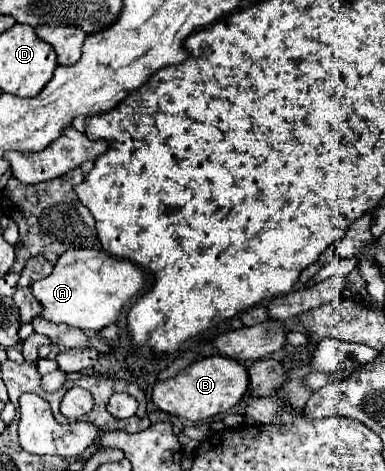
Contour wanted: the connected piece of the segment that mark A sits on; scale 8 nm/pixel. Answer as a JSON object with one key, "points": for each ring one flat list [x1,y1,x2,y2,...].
{"points":[[71,248,57,260,47,278,31,284,31,292,41,302,45,320,97,332,117,320,121,308,141,290,143,282,143,272,133,262,111,258,93,248]]}

